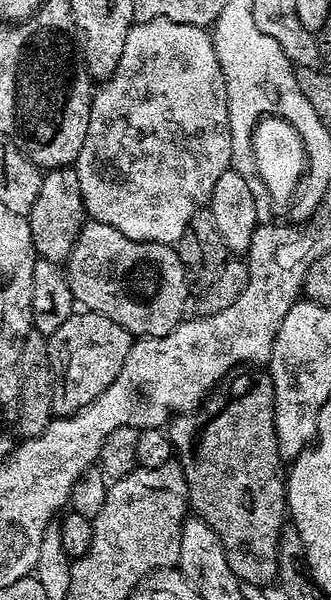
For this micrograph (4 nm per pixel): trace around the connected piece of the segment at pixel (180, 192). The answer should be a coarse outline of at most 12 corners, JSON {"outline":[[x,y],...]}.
{"outline":[[133,23],[74,165],[175,245],[231,166],[211,35]]}

